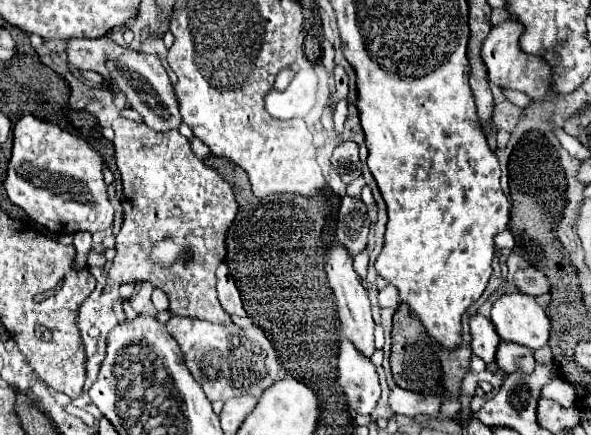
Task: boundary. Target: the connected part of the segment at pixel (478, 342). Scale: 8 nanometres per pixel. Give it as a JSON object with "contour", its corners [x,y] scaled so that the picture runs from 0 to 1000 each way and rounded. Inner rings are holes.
{"contour":[[[804,722],[804,726],[797,726],[794,749],[797,749],[797,805],[800,805],[800,814],[831,841],[838,832],[838,809],[841,809],[848,777],[841,772],[834,745],[827,745],[827,740],[831,736],[824,736],[821,726]]]}

